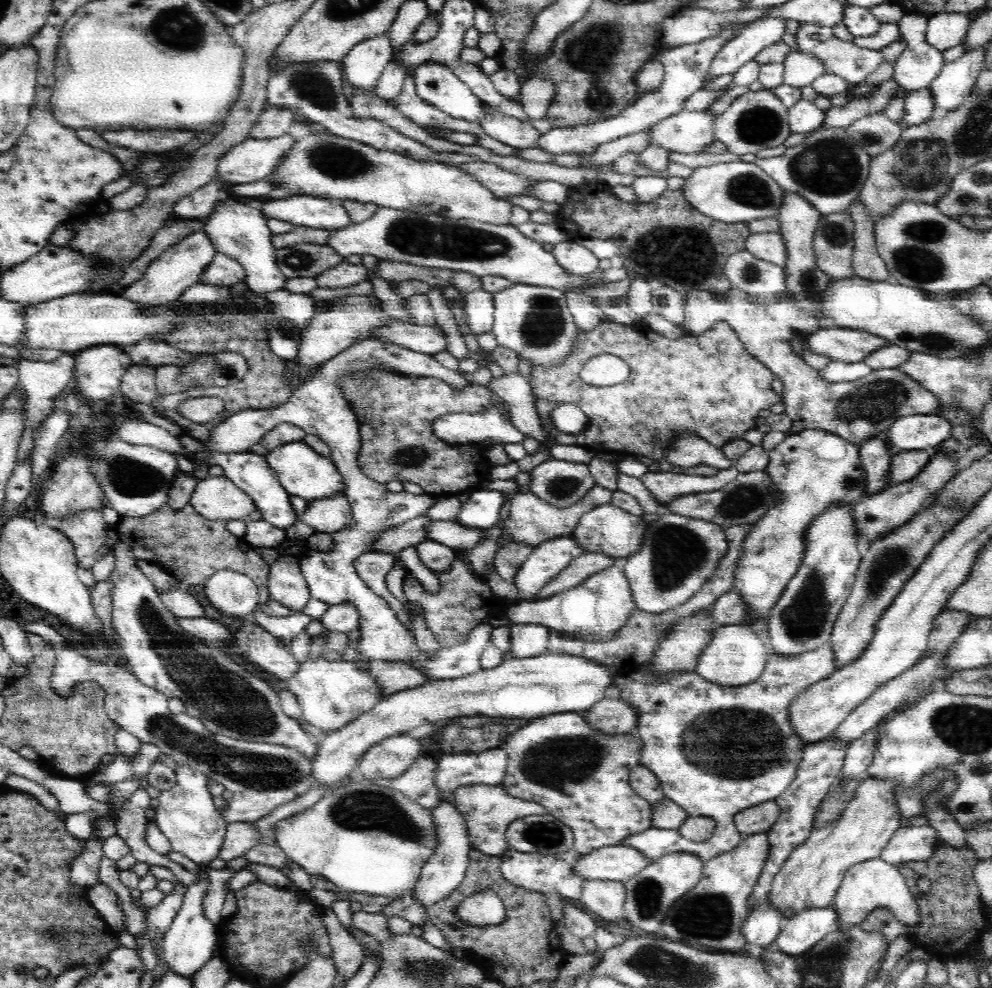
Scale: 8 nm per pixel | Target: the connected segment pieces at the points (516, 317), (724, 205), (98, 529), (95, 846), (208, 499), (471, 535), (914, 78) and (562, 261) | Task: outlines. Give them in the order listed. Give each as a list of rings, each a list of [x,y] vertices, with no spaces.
[[[513,283],[510,288],[496,292],[494,299],[494,322],[491,333],[498,346],[514,350],[517,358],[528,360],[533,368],[550,368],[560,364],[576,344],[582,331],[576,328],[569,312],[566,296],[557,288],[526,283]]]
[[[722,162],[694,169],[682,184],[682,195],[696,211],[728,223],[746,223],[776,217],[784,204],[786,191],[755,163]]]
[[[100,508],[77,512],[56,525],[55,529],[70,539],[78,566],[90,569],[112,550],[106,537],[106,532],[112,528],[106,528],[106,525],[107,522]]]
[[[90,835],[85,846],[84,854],[76,862],[72,862],[69,870],[69,884],[75,884],[81,890],[87,890],[100,884],[99,862],[104,856],[103,842],[106,838]]]
[[[224,475],[199,480],[190,503],[200,516],[210,520],[246,519],[257,509],[254,499]]]
[[[432,520],[426,528],[426,537],[441,542],[452,549],[476,548],[484,541],[484,529],[468,527],[456,521]]]
[[[904,15],[898,20],[906,50],[894,62],[893,79],[906,91],[928,87],[945,65],[940,49],[927,41],[930,16]]]
[[[565,241],[556,244],[552,253],[556,257],[556,262],[568,274],[586,276],[586,274],[594,274],[598,270],[599,258],[576,242]]]

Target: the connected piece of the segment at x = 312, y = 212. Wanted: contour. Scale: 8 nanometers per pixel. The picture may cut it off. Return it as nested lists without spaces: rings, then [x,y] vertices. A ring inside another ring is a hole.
[[[299,194],[288,199],[264,200],[262,213],[294,225],[338,230],[351,226],[352,219],[340,199]]]

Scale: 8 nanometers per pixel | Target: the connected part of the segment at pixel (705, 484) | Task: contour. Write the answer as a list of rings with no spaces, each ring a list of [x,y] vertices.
[[[734,466],[718,471],[714,476],[698,476],[694,474],[676,474],[673,472],[648,471],[640,479],[644,486],[660,503],[667,503],[676,495],[688,493],[712,492],[726,486],[738,476],[738,469]]]

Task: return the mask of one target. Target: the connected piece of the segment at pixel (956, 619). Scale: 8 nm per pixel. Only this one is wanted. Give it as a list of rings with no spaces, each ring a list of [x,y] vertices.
[[[944,610],[944,612],[940,612],[940,614],[935,618],[934,624],[932,624],[932,630],[930,630],[930,639],[928,644],[928,649],[923,653],[923,656],[920,658],[924,658],[924,656],[928,656],[928,654],[946,654],[949,650],[950,646],[958,639],[958,636],[962,636],[962,632],[966,630],[966,624],[972,619],[971,614],[967,612],[954,612],[953,610]]]

